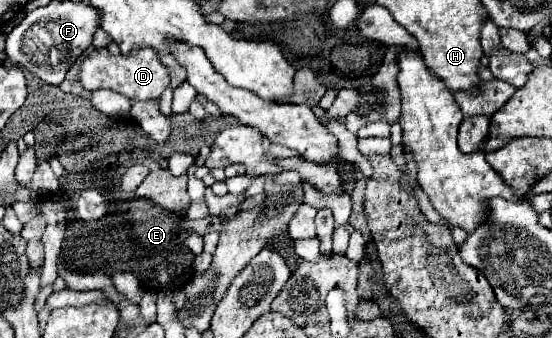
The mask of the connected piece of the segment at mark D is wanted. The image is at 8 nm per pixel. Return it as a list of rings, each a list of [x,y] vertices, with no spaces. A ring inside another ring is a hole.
[[[95,49],[89,57],[85,57],[79,73],[79,81],[85,89],[113,89],[117,93],[127,95],[129,99],[157,99],[169,87],[169,71],[159,61],[159,55],[153,49],[137,49],[131,55],[111,55],[107,49]]]

